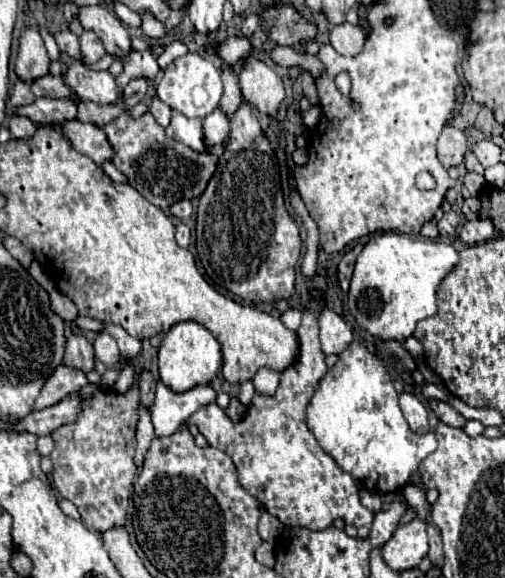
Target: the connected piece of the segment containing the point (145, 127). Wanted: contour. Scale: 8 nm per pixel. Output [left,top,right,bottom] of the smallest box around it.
[100,111,216,211]

